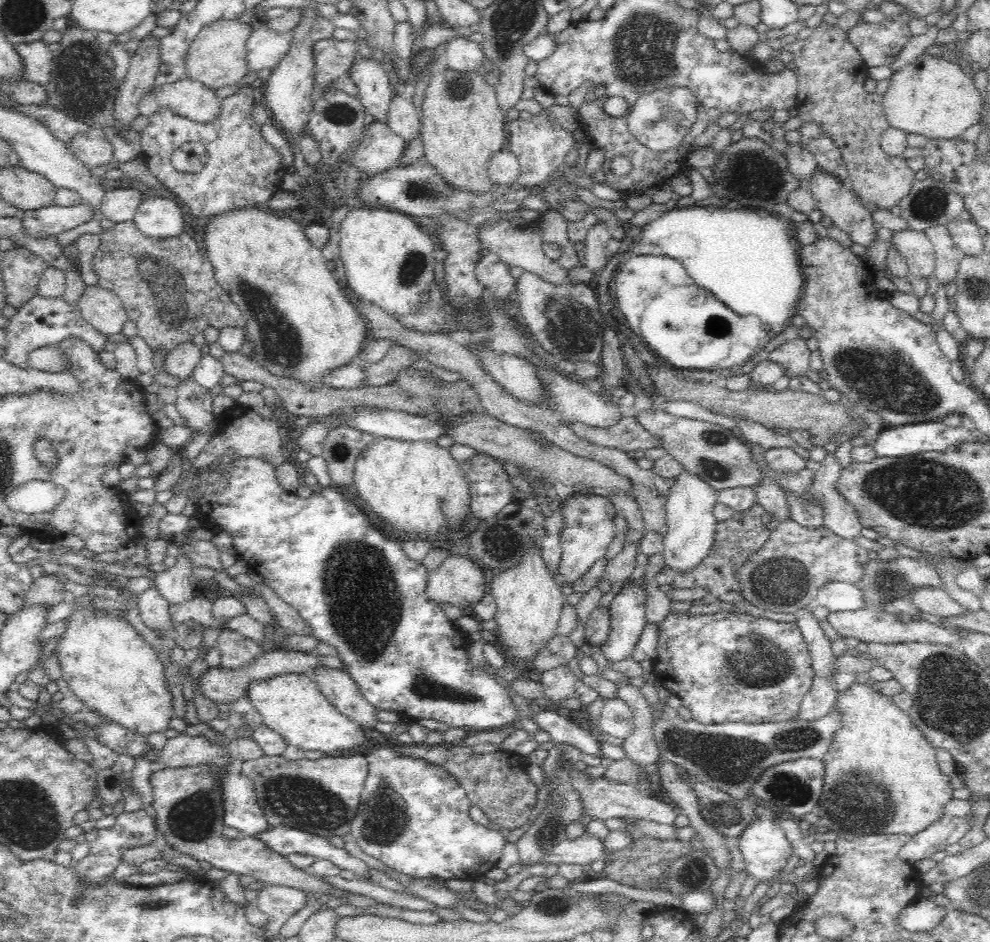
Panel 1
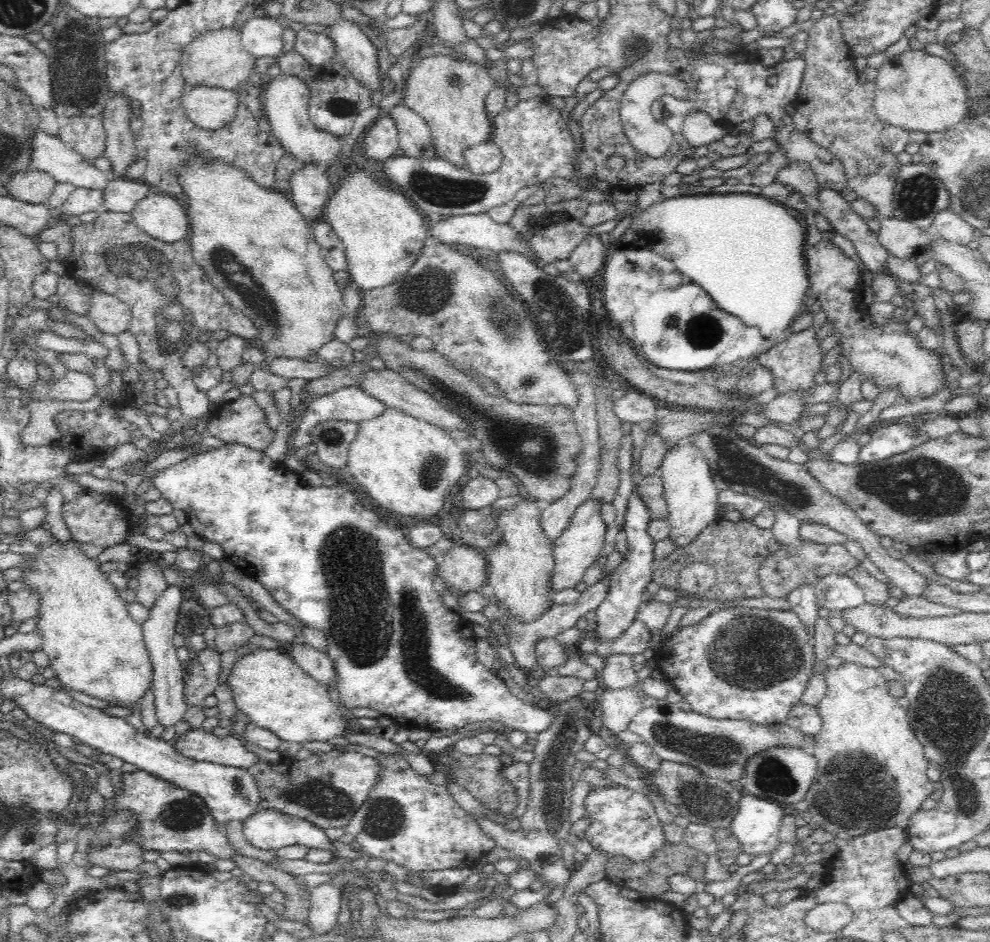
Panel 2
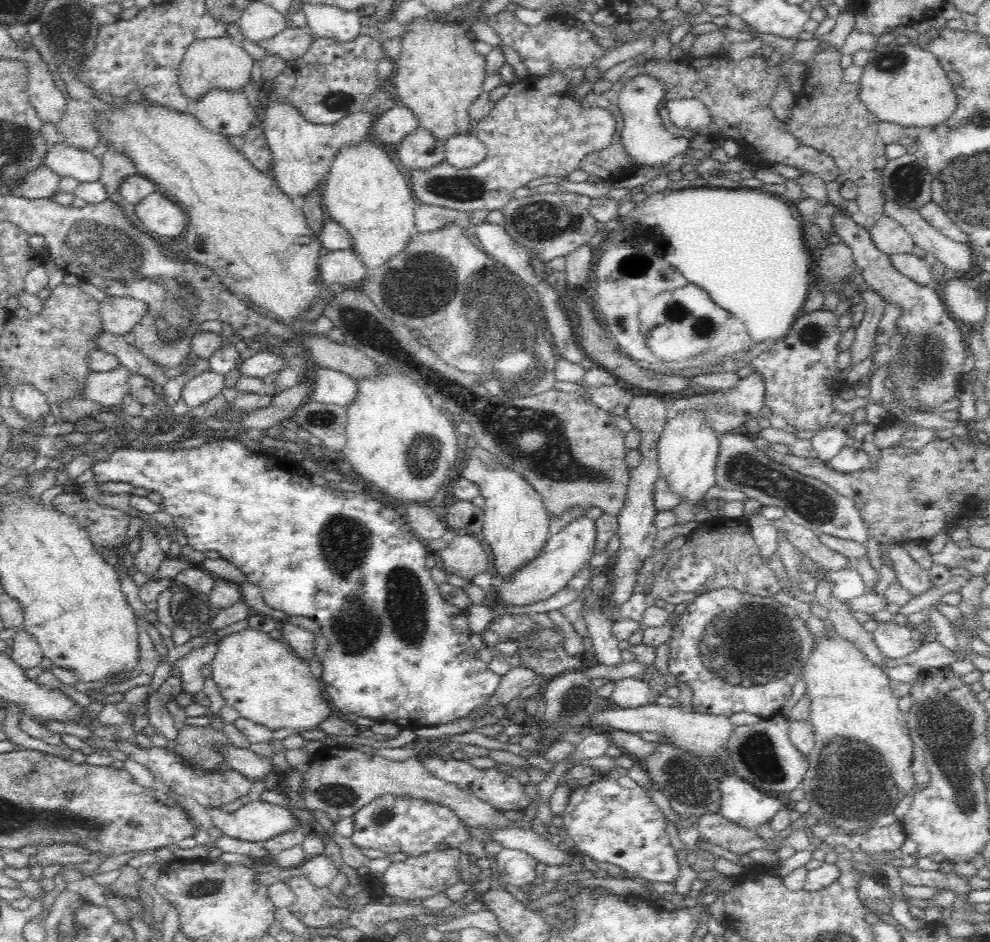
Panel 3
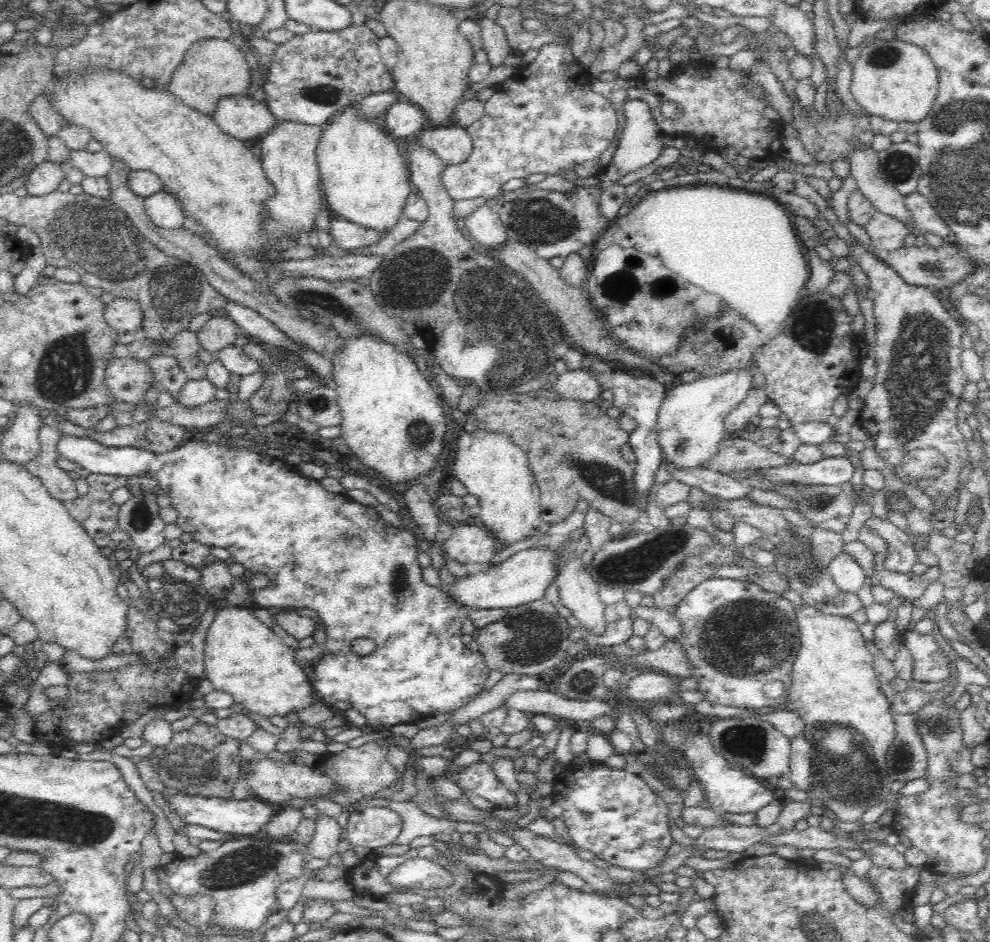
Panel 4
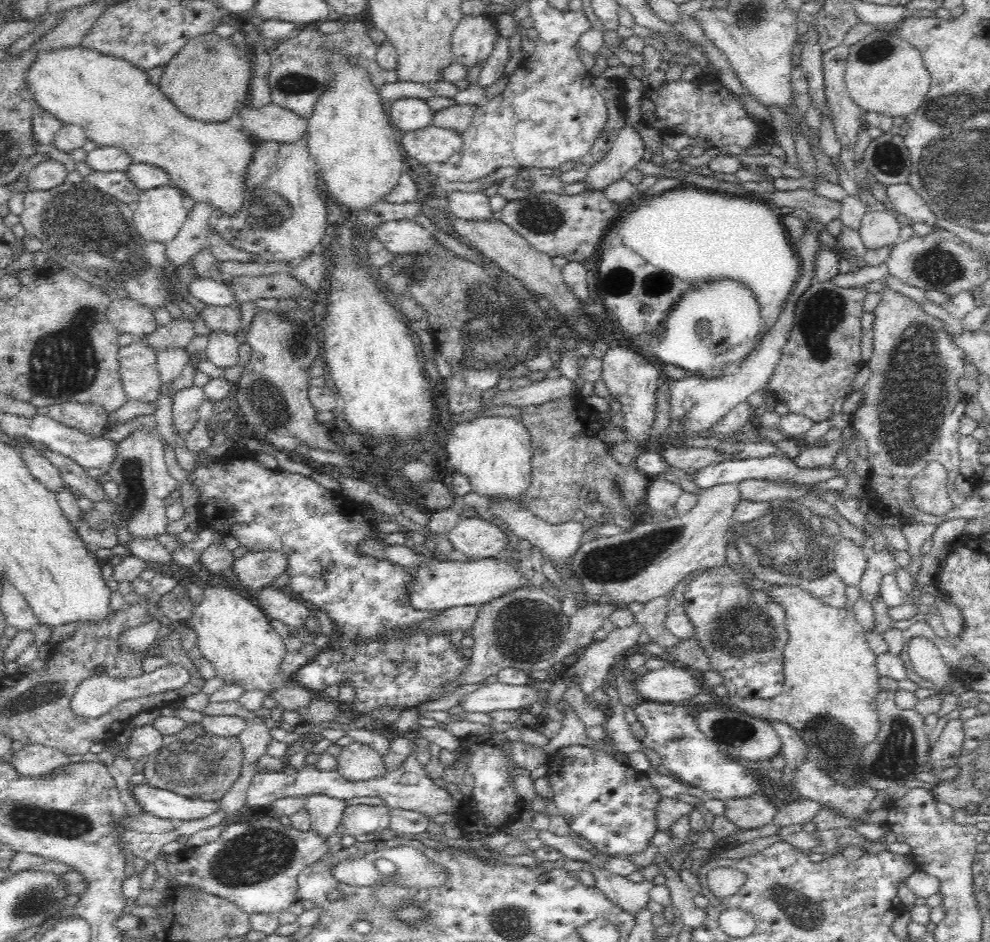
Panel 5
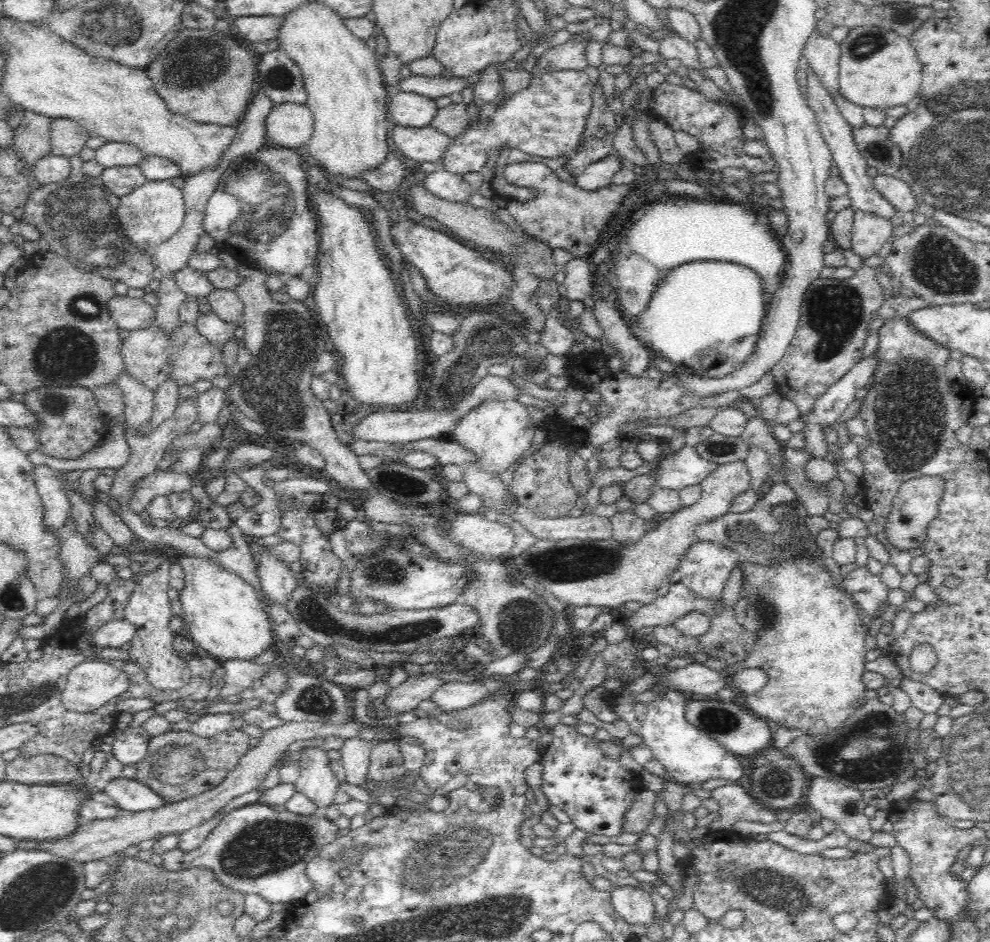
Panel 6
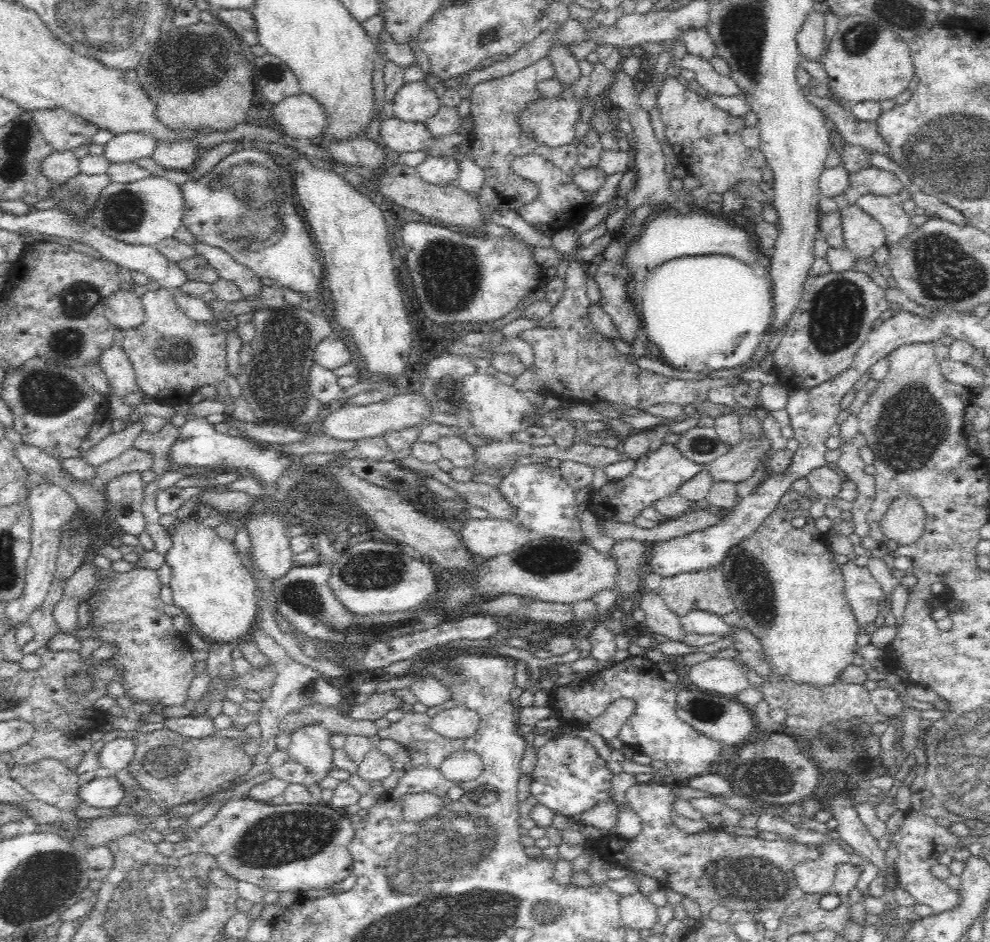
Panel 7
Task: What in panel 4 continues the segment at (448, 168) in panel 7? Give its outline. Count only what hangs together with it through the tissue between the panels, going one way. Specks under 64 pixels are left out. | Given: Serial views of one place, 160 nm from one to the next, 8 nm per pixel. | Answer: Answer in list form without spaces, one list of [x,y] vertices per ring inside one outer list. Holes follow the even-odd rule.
[[[478,206],[470,212],[470,216],[463,217],[471,237],[486,247],[497,247],[509,237],[506,234],[498,209],[490,206]]]

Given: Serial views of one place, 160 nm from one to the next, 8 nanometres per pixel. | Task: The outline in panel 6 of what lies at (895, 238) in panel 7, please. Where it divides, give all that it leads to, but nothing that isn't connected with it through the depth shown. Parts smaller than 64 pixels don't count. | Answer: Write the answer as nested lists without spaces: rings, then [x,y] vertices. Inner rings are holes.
[[[808,66],[806,67],[807,90],[806,95],[808,105],[814,111],[816,122],[818,123],[820,132],[830,149],[833,164],[839,168],[839,175],[846,183],[846,194],[850,197],[851,208],[854,211],[867,212],[874,214],[886,220],[892,220],[898,213],[894,205],[887,201],[883,196],[880,196],[876,189],[871,185],[870,177],[867,173],[868,164],[862,158],[858,147],[853,139],[851,126],[844,120],[836,105],[832,101],[831,94],[820,84],[815,72]]]

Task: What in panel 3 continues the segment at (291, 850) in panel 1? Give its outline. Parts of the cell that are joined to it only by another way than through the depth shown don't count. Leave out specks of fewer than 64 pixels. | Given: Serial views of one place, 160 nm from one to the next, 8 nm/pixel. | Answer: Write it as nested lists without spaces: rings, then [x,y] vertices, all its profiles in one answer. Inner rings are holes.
[[[261,799],[249,801],[234,812],[226,812],[221,806],[208,806],[204,810],[210,816],[210,824],[214,828],[238,840],[266,842],[268,838],[288,832],[294,826],[306,829],[290,811]]]

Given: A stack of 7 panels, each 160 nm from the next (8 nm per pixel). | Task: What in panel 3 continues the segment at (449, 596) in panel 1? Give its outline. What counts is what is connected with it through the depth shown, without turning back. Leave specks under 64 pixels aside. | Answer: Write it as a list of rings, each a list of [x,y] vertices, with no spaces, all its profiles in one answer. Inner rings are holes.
[[[457,532],[454,540],[438,552],[447,574],[454,574],[467,580],[486,572],[490,556],[482,542],[472,533]]]

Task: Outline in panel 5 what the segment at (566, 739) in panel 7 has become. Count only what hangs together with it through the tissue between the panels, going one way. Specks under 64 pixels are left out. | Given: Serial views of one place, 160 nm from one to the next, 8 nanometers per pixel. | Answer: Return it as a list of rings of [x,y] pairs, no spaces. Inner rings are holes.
[[[567,744],[559,748],[550,756],[548,766],[550,770],[546,778],[554,793],[553,800],[559,816],[566,820],[571,832],[592,843],[598,854],[627,857],[642,853],[649,847],[651,839],[658,832],[654,808],[660,800],[660,794],[643,772],[628,765],[618,764],[614,757],[602,749],[577,744]]]

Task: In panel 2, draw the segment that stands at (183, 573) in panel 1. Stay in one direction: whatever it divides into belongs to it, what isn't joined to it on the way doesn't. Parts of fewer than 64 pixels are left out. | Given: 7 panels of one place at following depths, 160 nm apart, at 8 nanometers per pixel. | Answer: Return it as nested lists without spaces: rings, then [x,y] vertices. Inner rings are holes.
[[[170,585],[164,594],[156,600],[149,610],[149,617],[143,622],[143,639],[153,666],[151,680],[152,692],[155,696],[155,715],[160,726],[174,726],[183,719],[187,704],[183,699],[182,663],[176,655],[173,636],[176,633],[177,612],[183,595],[180,586]]]

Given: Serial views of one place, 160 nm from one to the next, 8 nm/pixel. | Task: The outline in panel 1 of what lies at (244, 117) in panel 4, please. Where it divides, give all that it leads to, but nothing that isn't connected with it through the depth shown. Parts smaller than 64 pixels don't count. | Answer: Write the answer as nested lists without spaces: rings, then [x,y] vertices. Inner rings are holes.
[[[184,77],[172,84],[164,84],[156,92],[152,89],[139,105],[139,114],[150,116],[160,108],[170,108],[184,118],[211,124],[222,110],[222,98],[214,89]]]

